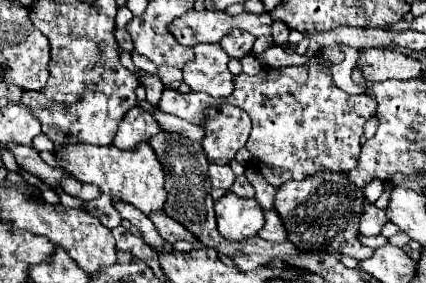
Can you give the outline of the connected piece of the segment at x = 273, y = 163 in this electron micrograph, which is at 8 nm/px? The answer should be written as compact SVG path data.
M319 63L301 67L265 67L257 75L239 73L233 77L235 91L227 99L211 99L205 93L179 93L165 87L159 109L189 123L201 125L205 105L231 103L245 109L253 121L247 149L261 175L279 187L289 179L305 179L311 173L333 169L351 171L357 167L363 127L375 115L377 103L365 95L351 95L335 87L331 73Z

